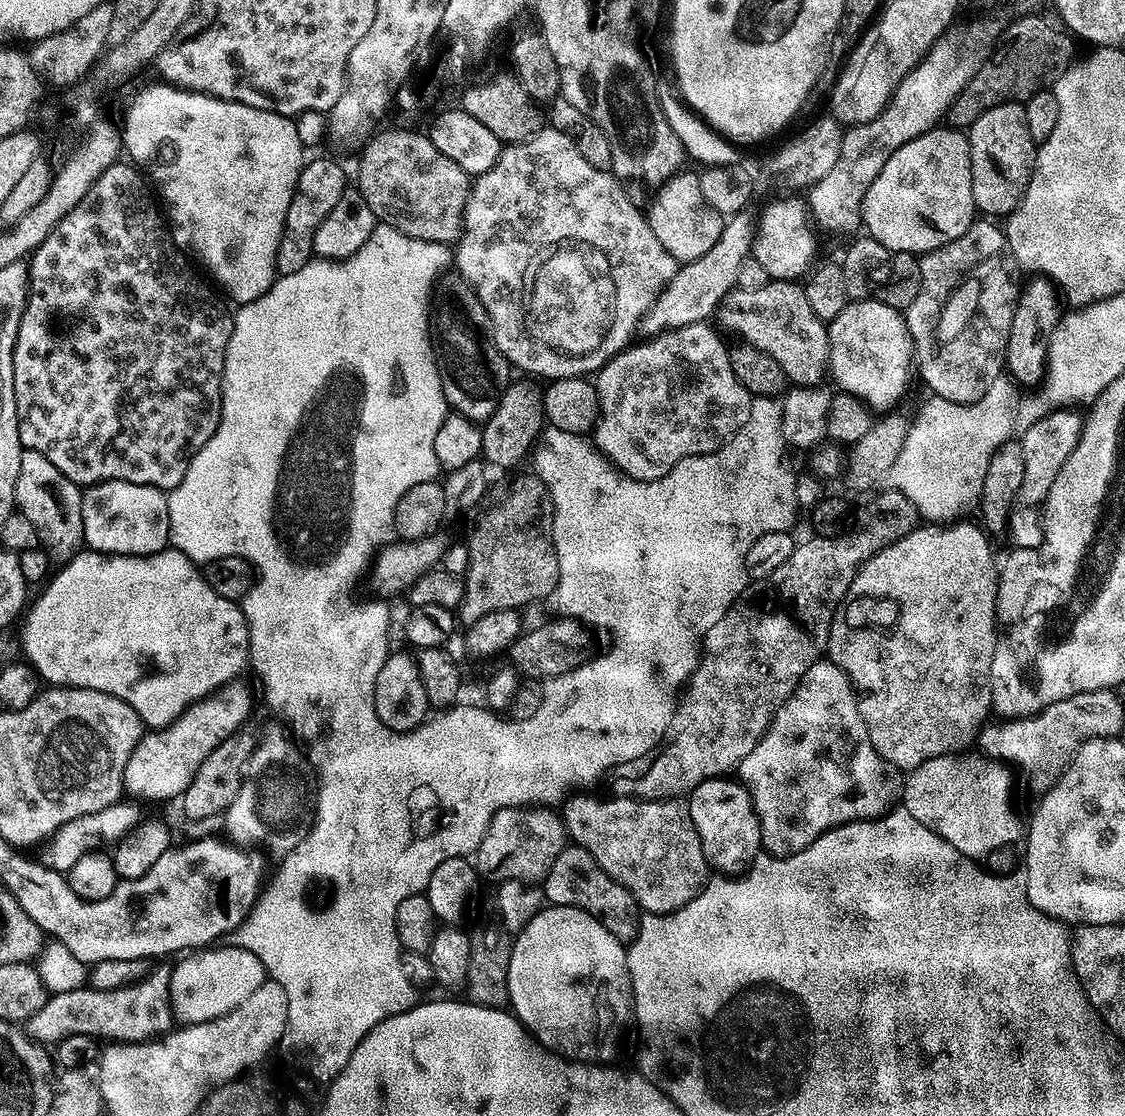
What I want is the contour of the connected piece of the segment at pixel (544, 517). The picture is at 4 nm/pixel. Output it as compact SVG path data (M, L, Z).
M520 476L508 488L508 493L481 518L476 529L466 537L470 562L464 573L464 597L458 609L458 620L467 626L478 622L482 614L507 608L523 609L523 604L551 597L558 582L558 558L552 541L552 499L548 496L548 485L539 476Z

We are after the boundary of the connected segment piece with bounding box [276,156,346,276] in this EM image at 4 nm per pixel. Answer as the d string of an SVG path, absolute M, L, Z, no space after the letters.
M320 156L317 160L309 159L305 163L296 183L296 192L290 198L290 210L286 210L286 222L282 238L278 242L276 270L280 276L302 270L302 266L306 266L309 260L313 259L314 234L318 226L322 226L322 218L330 214L344 191L344 168L338 161L331 160L328 156Z

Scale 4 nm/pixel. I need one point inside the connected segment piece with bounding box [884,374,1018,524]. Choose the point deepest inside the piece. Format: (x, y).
(939, 469)

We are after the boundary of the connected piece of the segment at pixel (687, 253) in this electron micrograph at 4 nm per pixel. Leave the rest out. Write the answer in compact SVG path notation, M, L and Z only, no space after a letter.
M681 170L667 180L664 187L655 193L656 201L652 209L646 212L654 238L658 238L658 242L662 242L662 246L666 246L666 250L678 262L702 258L702 254L706 254L706 250L718 242L726 223L725 217L714 211L706 198L702 198L699 175L688 171Z

